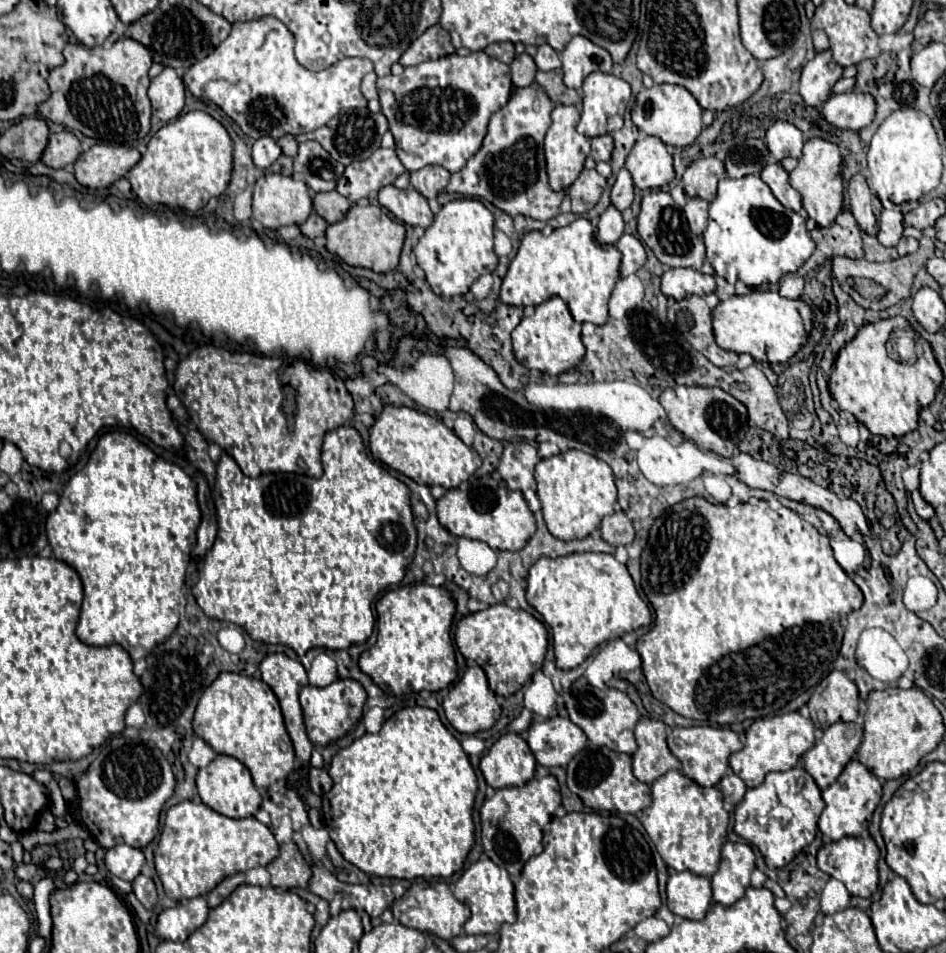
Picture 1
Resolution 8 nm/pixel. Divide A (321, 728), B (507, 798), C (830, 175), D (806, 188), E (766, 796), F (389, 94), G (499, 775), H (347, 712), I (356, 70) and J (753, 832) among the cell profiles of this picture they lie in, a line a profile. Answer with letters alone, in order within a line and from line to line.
A H
B
C D
E J
F
G
I

